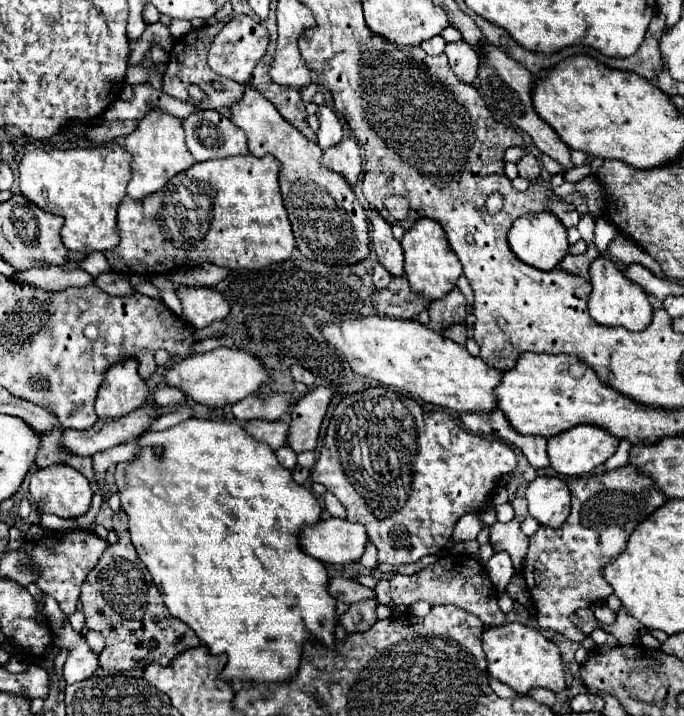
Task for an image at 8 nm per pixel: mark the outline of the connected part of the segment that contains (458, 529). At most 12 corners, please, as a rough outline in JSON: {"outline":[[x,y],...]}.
{"outline":[[479,514],[461,516],[445,548],[455,540],[473,540],[481,530]]}

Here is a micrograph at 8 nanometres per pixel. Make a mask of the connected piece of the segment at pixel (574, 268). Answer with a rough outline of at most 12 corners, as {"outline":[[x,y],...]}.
{"outline":[[589,246],[585,254],[567,252],[559,264],[585,280],[589,280],[589,266],[599,252]]}

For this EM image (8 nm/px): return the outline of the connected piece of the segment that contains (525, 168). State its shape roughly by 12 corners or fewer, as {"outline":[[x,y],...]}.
{"outline":[[533,154],[517,162],[519,176],[535,180],[541,172],[541,162]]}

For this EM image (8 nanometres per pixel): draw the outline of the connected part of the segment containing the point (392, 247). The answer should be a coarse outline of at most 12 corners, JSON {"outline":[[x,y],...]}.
{"outline":[[369,210],[377,260],[393,274],[403,274],[403,250],[391,224]]}

